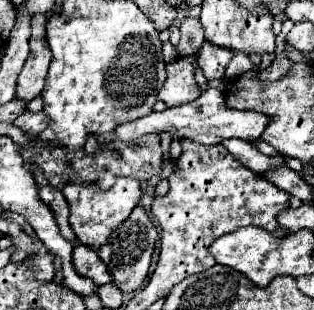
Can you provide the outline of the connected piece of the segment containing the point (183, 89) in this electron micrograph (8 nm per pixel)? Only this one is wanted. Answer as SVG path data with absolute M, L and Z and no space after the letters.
M196 54L192 56L178 56L174 62L166 64L166 82L158 92L158 100L162 100L166 106L178 106L184 102L192 102L200 96L200 88L194 80L196 70Z

